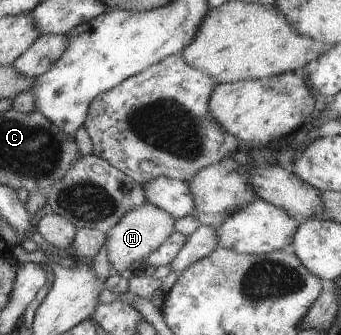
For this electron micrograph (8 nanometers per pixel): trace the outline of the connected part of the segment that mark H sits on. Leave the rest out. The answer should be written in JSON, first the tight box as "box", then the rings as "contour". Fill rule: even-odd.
{"box":[106,201,175,274],"contour":[[[145,201],[140,207],[131,209],[107,233],[106,247],[112,273],[120,274],[131,269],[134,262],[143,262],[155,249],[158,249],[174,232],[175,217],[157,205]]]}

